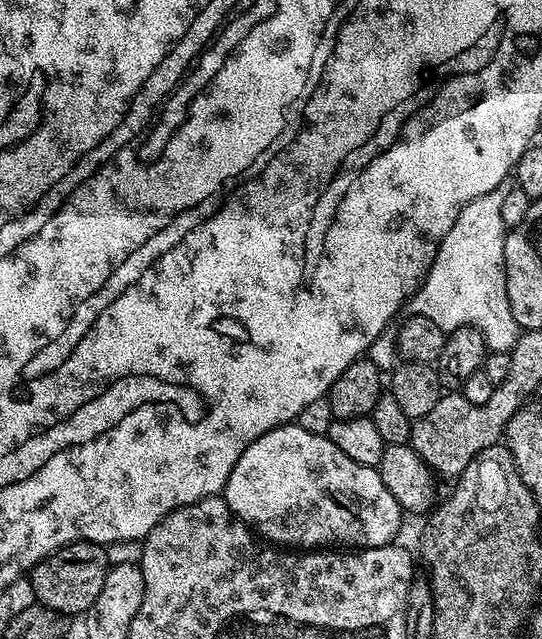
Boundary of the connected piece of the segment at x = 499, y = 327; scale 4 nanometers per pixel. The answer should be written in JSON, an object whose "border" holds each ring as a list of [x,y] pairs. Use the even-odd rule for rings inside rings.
{"border":[[[501,185],[490,189],[490,193],[482,193],[482,197],[474,197],[458,213],[458,221],[454,221],[454,229],[442,237],[438,253],[432,262],[428,276],[424,278],[415,295],[407,300],[406,307],[411,314],[430,317],[434,325],[444,332],[456,331],[460,327],[477,327],[488,343],[489,352],[511,352],[522,329],[514,321],[514,313],[510,313],[510,297],[506,297],[506,273],[504,272],[504,236],[506,228],[502,221],[502,201],[506,198],[508,187]]]}

